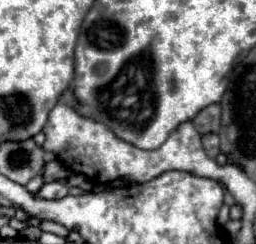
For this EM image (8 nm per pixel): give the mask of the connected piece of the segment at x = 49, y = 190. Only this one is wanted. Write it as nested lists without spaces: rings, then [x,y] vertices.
[[[65,181],[43,183],[43,187],[35,195],[41,197],[41,199],[61,199],[61,197],[69,195],[69,185]]]

